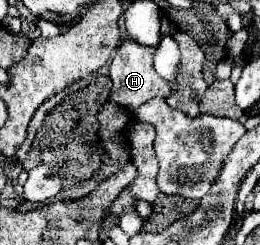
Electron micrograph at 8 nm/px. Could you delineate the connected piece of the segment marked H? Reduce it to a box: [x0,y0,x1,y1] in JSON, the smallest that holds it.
[110,40,170,110]

